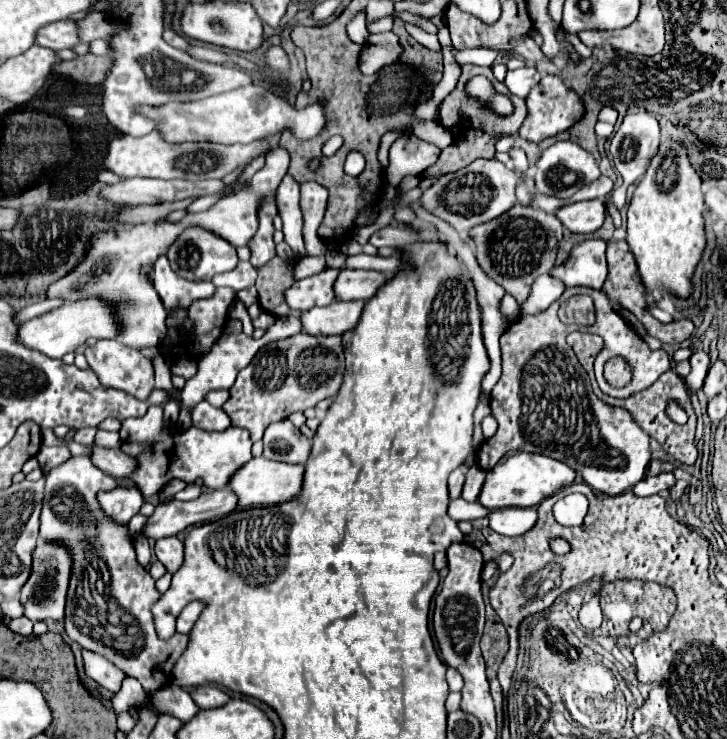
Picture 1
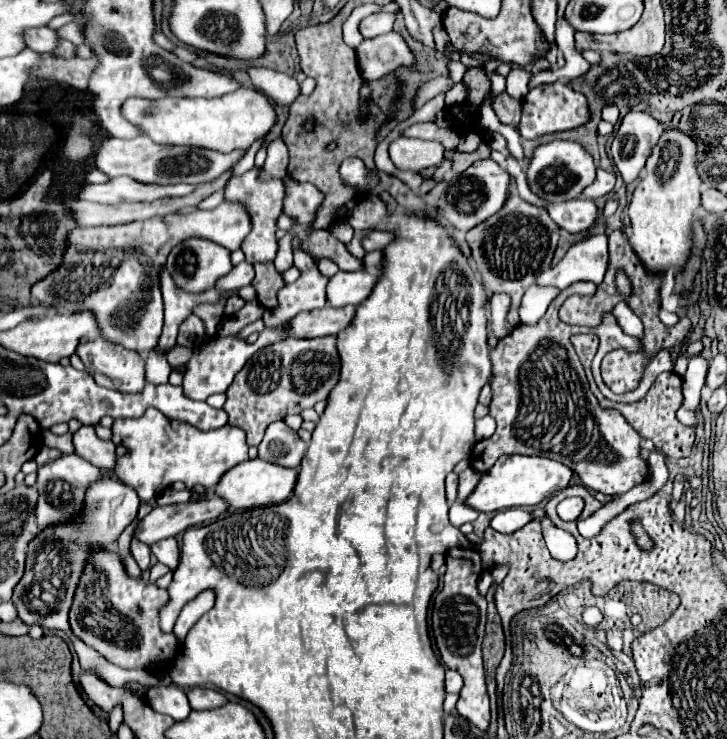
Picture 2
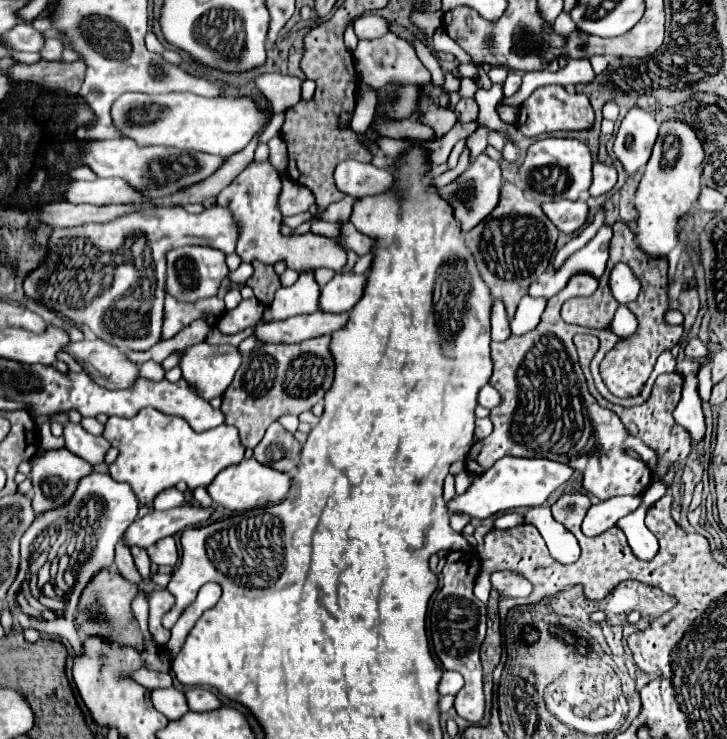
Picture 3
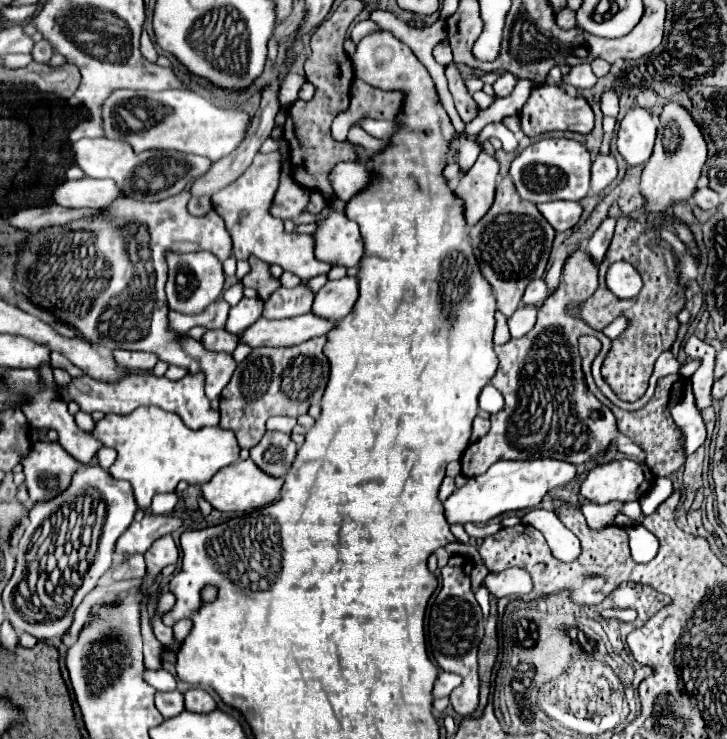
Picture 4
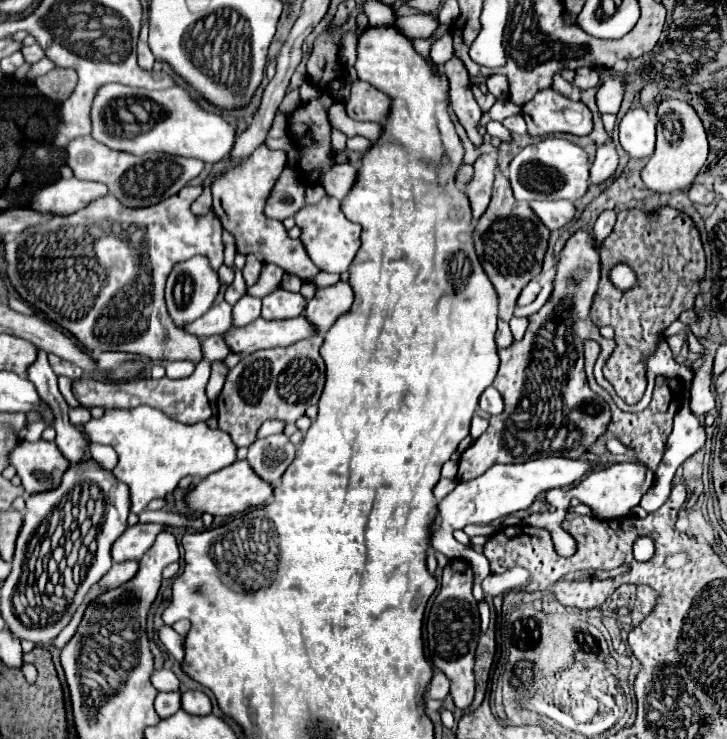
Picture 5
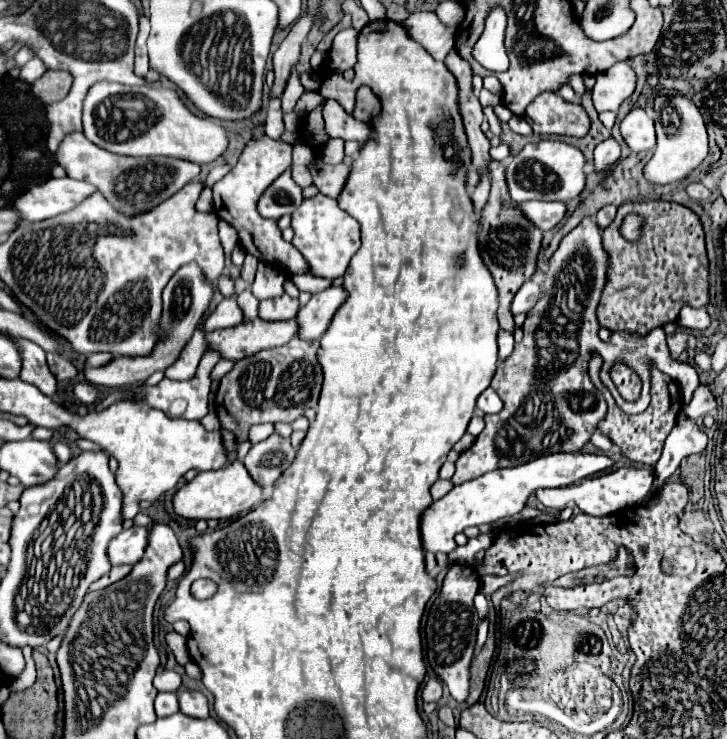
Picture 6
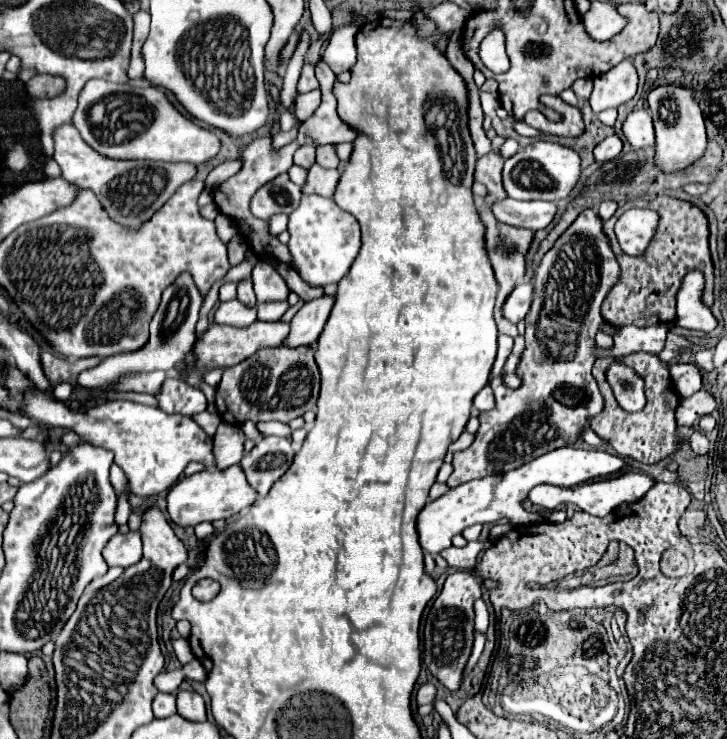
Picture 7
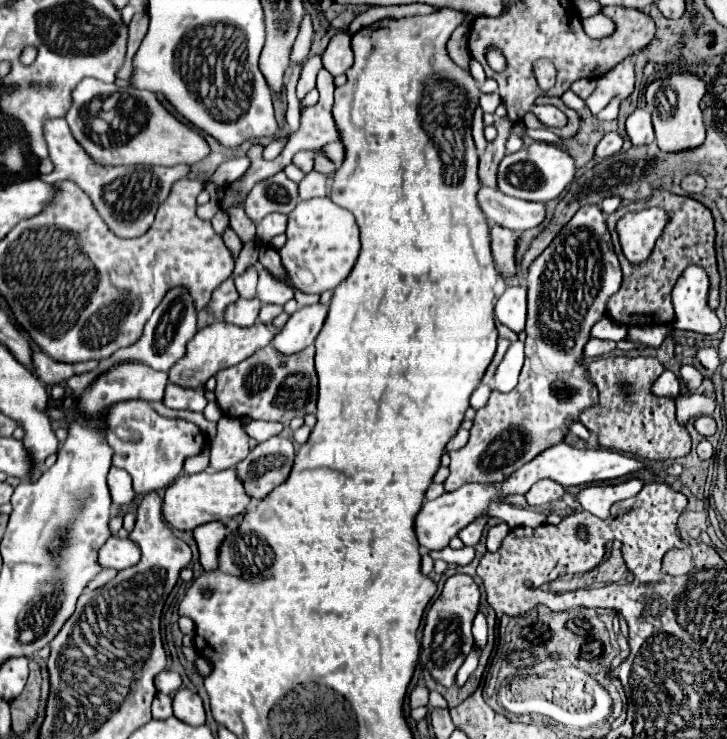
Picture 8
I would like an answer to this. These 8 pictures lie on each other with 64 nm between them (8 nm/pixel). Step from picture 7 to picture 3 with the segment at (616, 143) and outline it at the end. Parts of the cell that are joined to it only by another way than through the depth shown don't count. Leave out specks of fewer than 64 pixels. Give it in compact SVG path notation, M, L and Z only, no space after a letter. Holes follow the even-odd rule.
M594 162L594 180L592 180L592 186L590 186L590 196L600 196L600 194L606 194L612 190L612 186L616 184L616 178L618 178L618 172L612 164L604 164L604 162Z

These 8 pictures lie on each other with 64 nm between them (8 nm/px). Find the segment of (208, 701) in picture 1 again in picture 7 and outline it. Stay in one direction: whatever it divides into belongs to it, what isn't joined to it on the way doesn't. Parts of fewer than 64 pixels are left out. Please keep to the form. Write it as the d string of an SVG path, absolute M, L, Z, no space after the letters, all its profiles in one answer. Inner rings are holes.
M180 690L176 694L176 708L178 714L190 722L206 722L206 706L200 694Z

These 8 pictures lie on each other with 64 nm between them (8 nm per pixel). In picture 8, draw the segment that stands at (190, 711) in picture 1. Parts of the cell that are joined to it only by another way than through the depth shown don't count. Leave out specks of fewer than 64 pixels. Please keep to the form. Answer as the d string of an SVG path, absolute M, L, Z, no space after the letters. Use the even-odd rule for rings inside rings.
M156 694L156 700L152 702L152 716L156 720L164 720L172 716L172 696Z

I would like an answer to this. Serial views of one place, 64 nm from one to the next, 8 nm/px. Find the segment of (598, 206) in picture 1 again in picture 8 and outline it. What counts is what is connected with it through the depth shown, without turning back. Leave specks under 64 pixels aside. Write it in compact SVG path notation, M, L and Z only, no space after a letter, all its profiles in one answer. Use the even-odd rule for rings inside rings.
M488 186L480 188L478 202L488 222L514 230L514 232L522 232L522 230L530 230L538 226L546 214L542 202L528 202L528 200L512 198Z

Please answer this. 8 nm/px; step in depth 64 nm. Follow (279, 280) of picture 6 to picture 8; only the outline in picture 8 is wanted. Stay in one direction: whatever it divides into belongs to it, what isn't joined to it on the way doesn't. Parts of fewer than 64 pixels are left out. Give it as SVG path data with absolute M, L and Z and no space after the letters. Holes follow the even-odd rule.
M258 268L258 298L262 302L270 302L270 304L278 304L278 306L284 306L288 300L294 298L294 290L288 288L286 284L274 280L274 276L264 270L264 268Z

